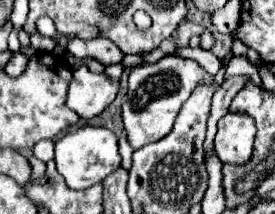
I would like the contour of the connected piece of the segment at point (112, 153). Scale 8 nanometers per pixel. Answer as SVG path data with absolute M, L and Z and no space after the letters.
M82 127L76 129L62 139L56 141L56 157L54 157L60 175L66 179L68 187L72 189L88 189L96 183L102 183L110 173L120 167L120 153L116 135L104 127Z

